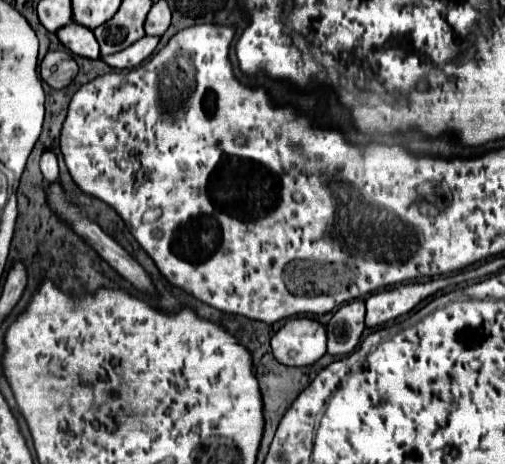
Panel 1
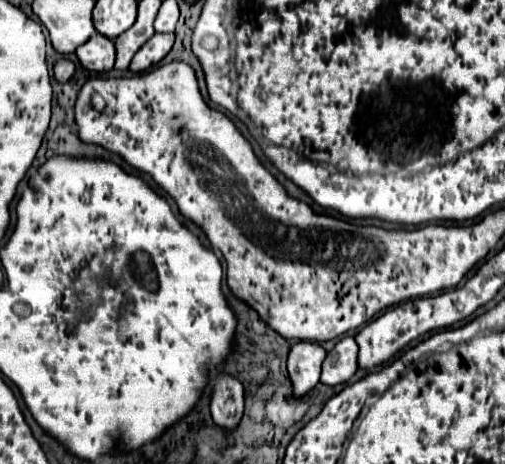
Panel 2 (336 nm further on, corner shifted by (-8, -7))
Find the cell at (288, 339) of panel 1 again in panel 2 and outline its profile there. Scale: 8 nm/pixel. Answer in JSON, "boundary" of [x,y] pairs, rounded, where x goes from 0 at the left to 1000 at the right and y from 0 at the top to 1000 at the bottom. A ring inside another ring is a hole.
{"boundary":[[[592,735],[576,748],[568,769],[568,800],[580,821],[580,851],[600,856],[632,825],[640,774],[644,752],[632,739]]]}

